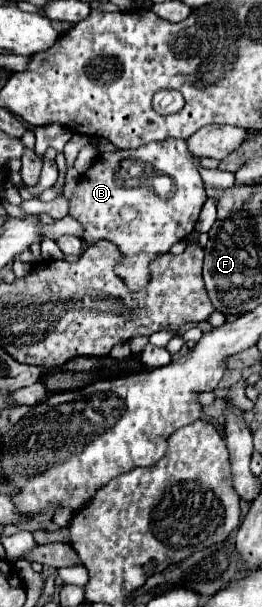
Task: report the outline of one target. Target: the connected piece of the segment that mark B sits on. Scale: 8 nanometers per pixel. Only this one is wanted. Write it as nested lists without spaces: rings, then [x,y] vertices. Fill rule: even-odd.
[[[165,139],[165,141],[155,141],[149,145],[143,145],[139,149],[121,149],[115,153],[101,153],[97,157],[97,161],[79,177],[79,183],[73,189],[73,197],[69,201],[69,215],[81,223],[81,227],[83,227],[81,239],[87,241],[89,245],[97,243],[101,239],[117,245],[117,249],[121,251],[121,261],[115,267],[115,273],[121,275],[121,279],[125,281],[129,291],[135,293],[135,291],[141,291],[151,279],[149,263],[157,255],[167,253],[173,243],[185,239],[193,231],[199,211],[205,201],[207,201],[207,195],[205,195],[203,181],[197,171],[197,165],[195,165],[195,157],[189,155],[185,141]],[[157,175],[165,175],[171,179],[171,191],[165,197],[159,197],[155,193],[153,179]]]

